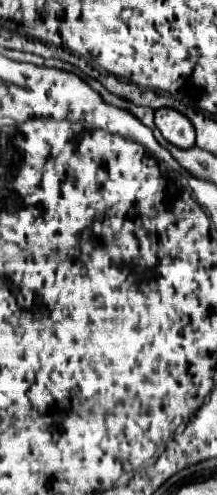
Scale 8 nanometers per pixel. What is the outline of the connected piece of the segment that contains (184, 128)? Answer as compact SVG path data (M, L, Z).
M159 108L155 112L155 126L161 130L163 138L179 148L195 146L195 128L183 114L173 108Z

